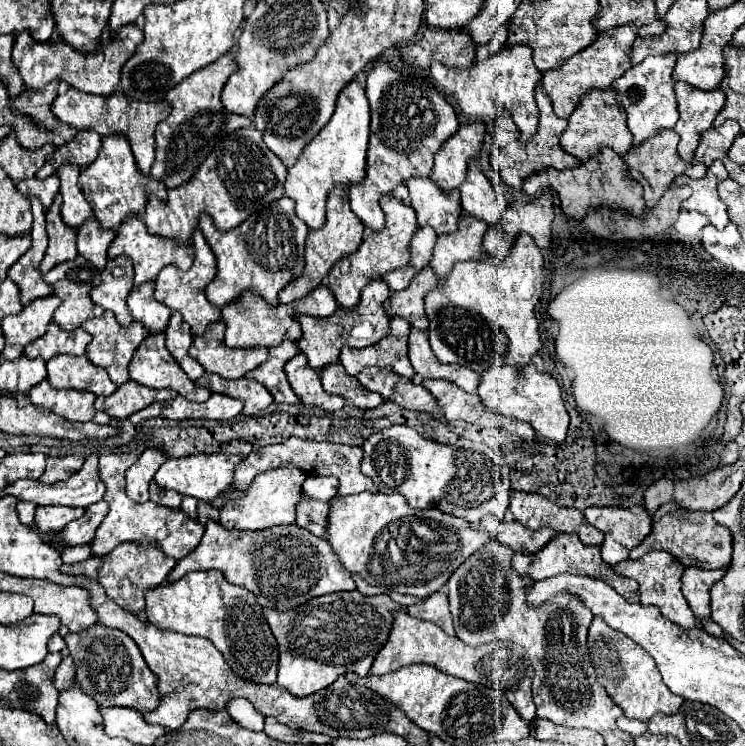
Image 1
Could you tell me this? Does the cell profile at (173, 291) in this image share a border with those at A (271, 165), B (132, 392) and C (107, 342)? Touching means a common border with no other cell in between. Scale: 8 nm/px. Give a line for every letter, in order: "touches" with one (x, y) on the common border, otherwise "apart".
A: touches (192, 233)
B: apart
C: apart

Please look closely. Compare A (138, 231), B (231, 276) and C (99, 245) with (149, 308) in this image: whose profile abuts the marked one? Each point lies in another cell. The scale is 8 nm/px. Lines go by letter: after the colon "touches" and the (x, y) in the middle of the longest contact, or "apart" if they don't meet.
A: touches (143, 283)
B: apart
C: apart

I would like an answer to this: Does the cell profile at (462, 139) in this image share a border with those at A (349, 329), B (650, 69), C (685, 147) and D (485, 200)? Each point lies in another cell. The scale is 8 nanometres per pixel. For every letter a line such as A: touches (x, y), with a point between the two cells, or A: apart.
A: apart
B: apart
C: apart
D: touches (466, 172)

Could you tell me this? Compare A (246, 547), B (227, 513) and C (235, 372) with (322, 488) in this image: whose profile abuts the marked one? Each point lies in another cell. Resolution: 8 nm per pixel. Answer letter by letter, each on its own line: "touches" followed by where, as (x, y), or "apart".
A: apart
B: touches (302, 483)
C: apart

